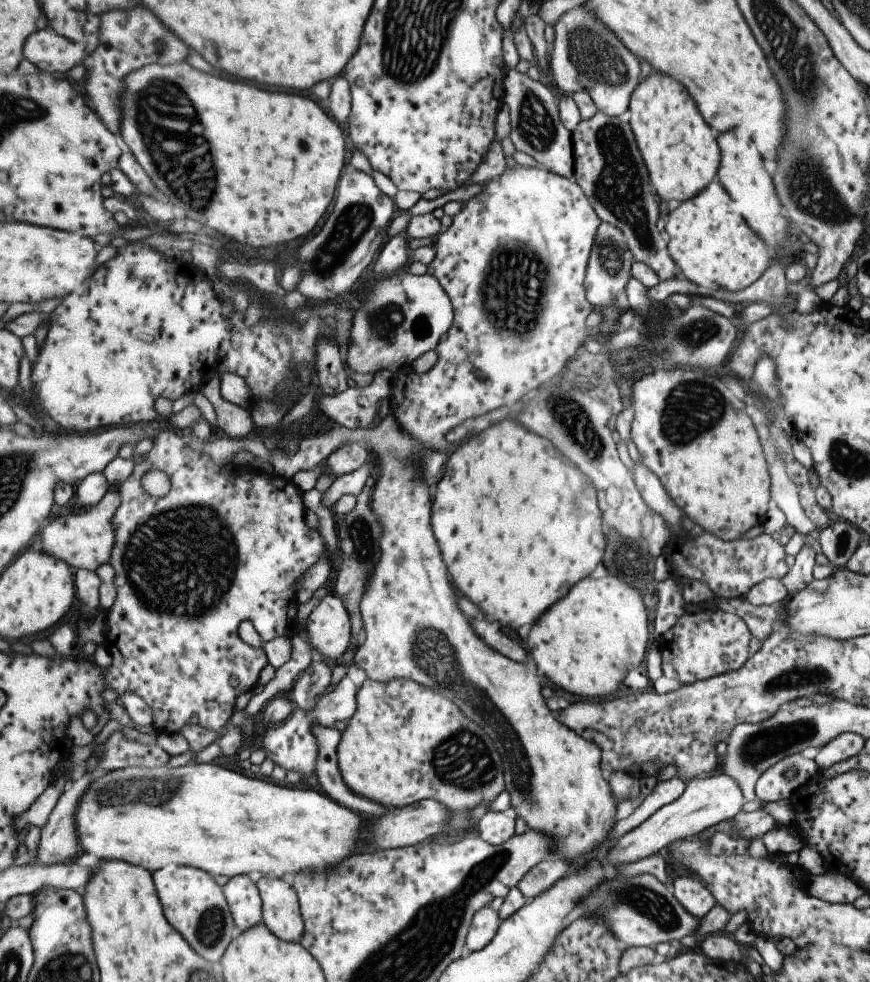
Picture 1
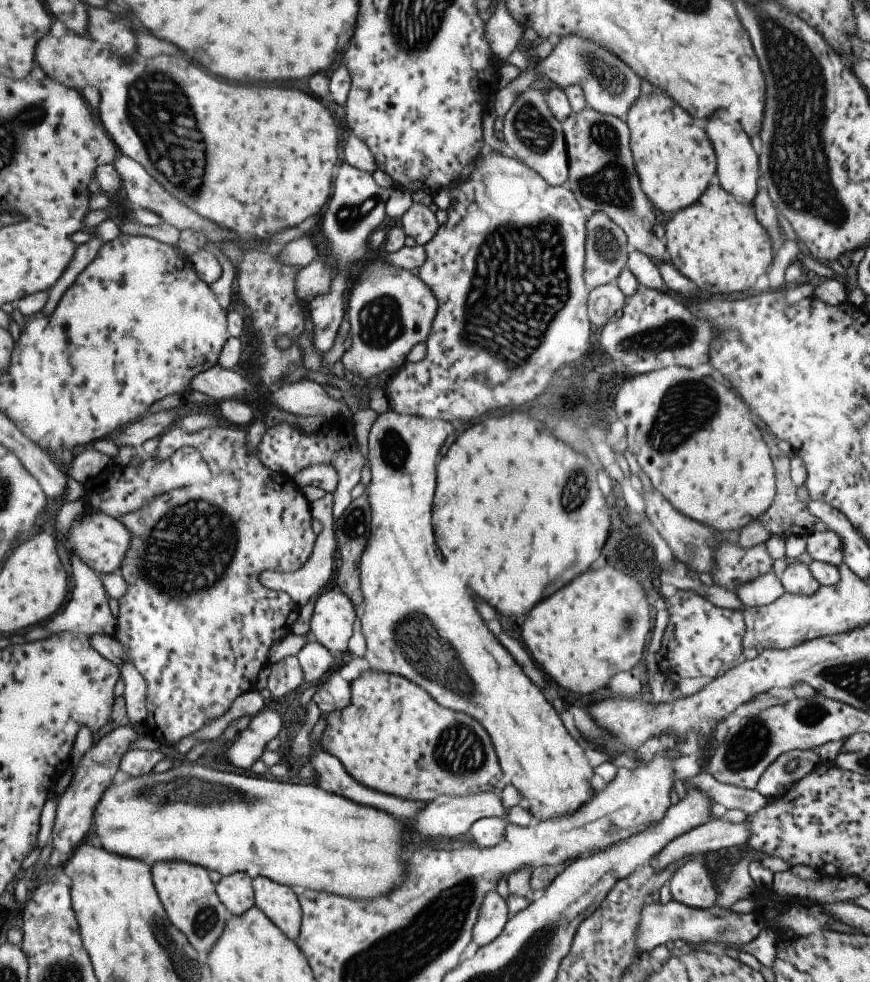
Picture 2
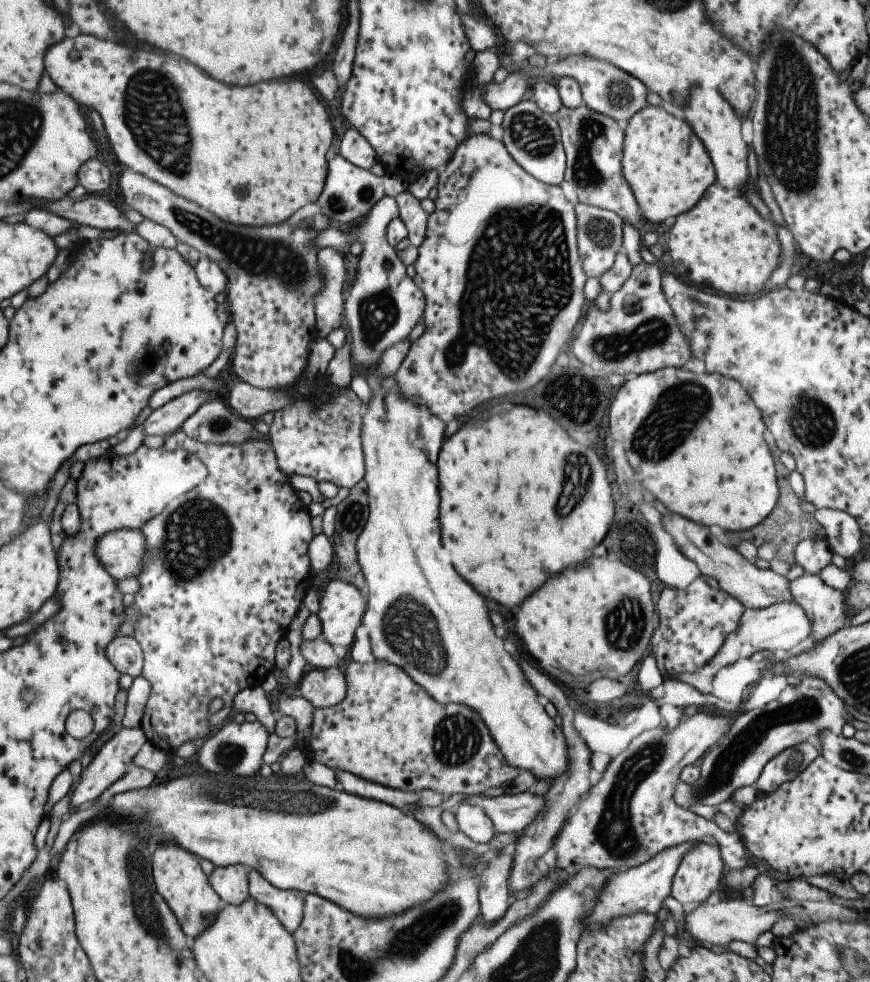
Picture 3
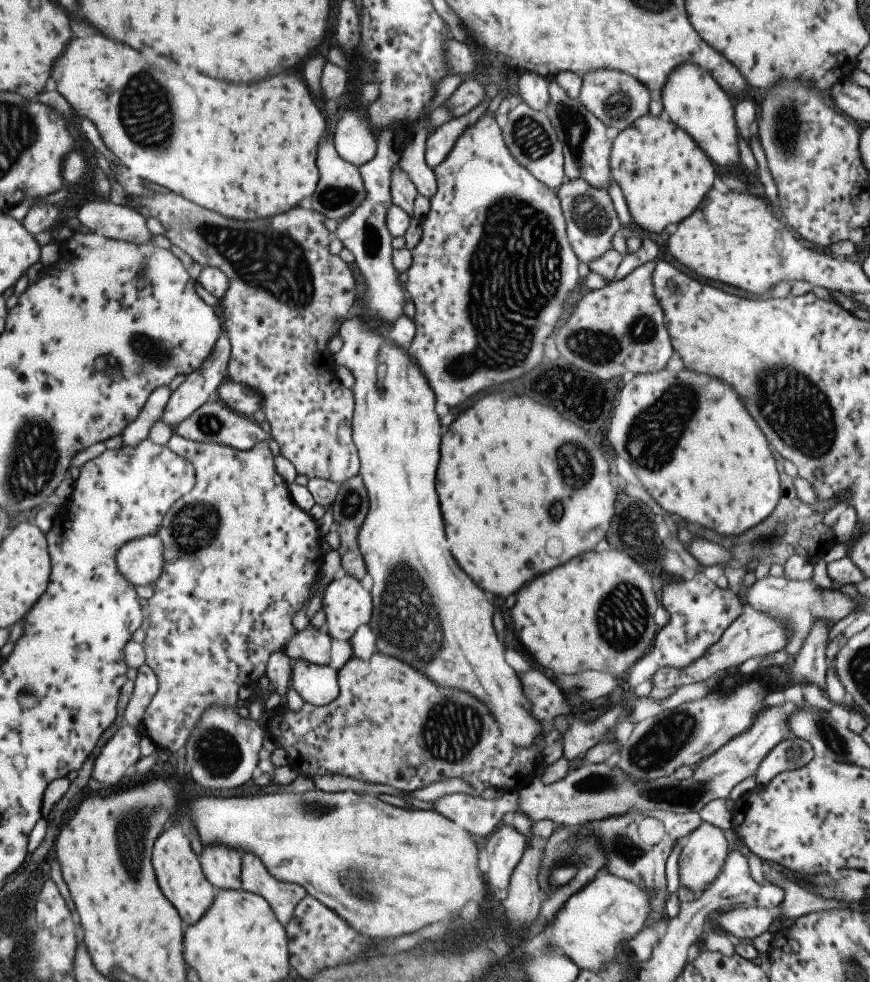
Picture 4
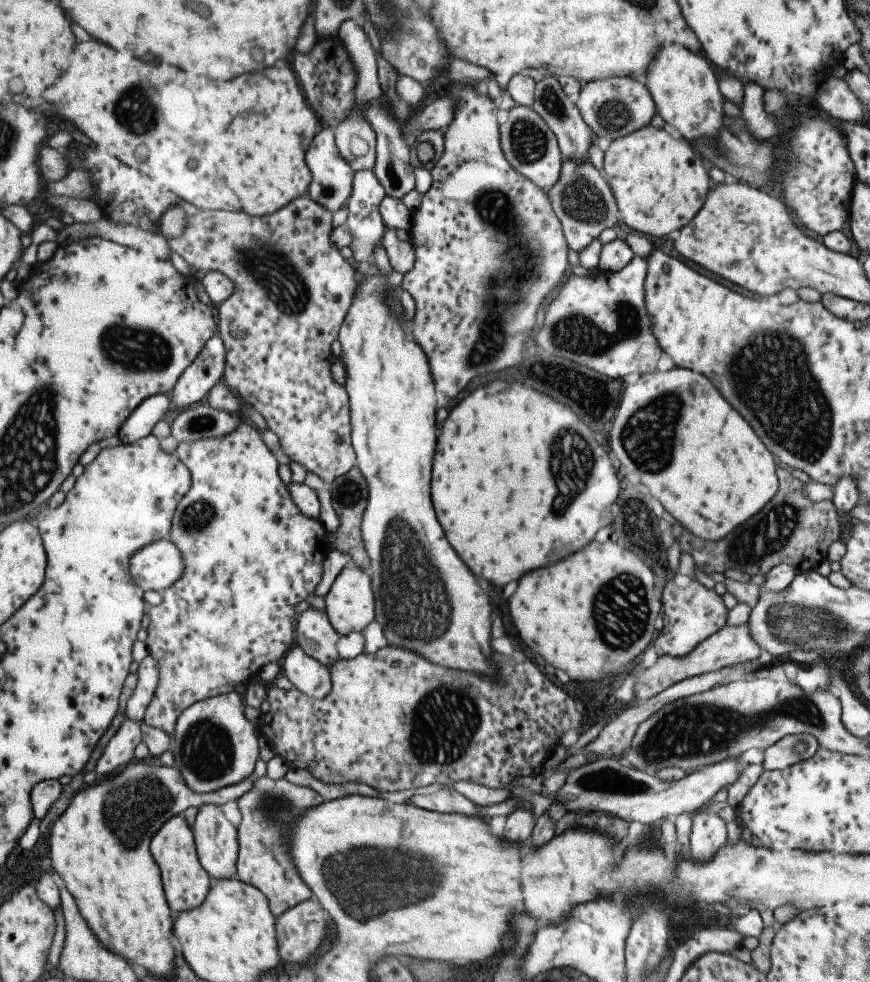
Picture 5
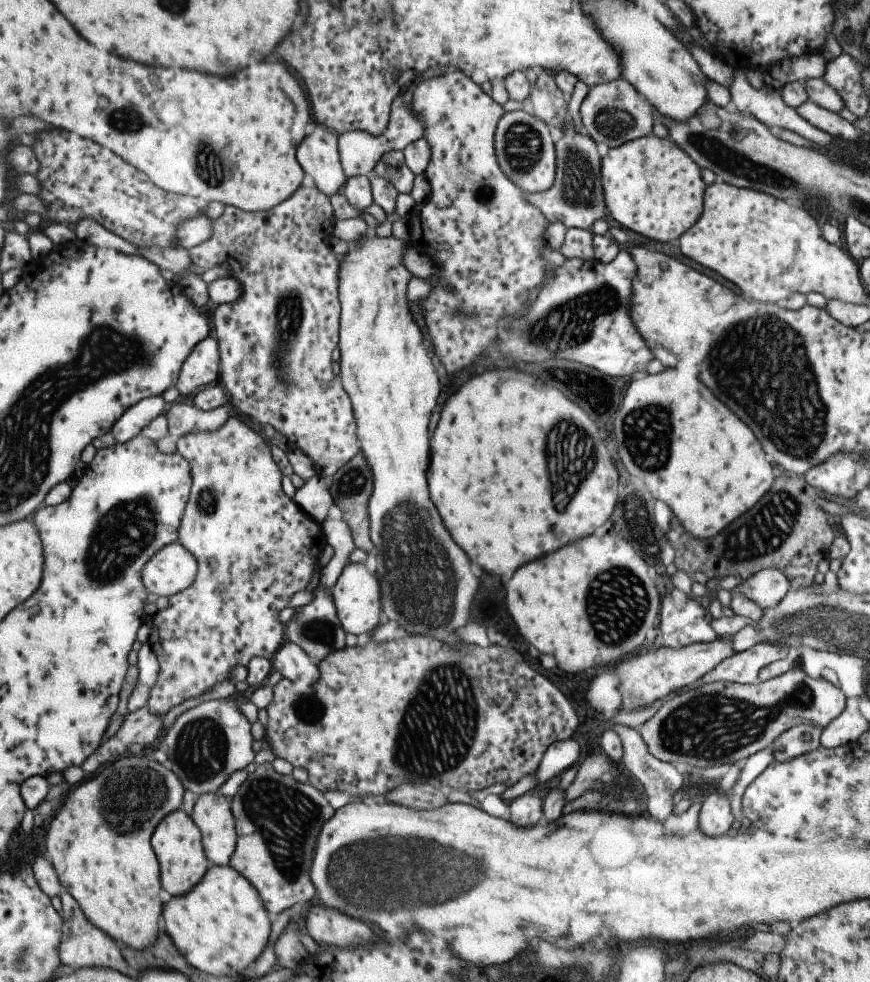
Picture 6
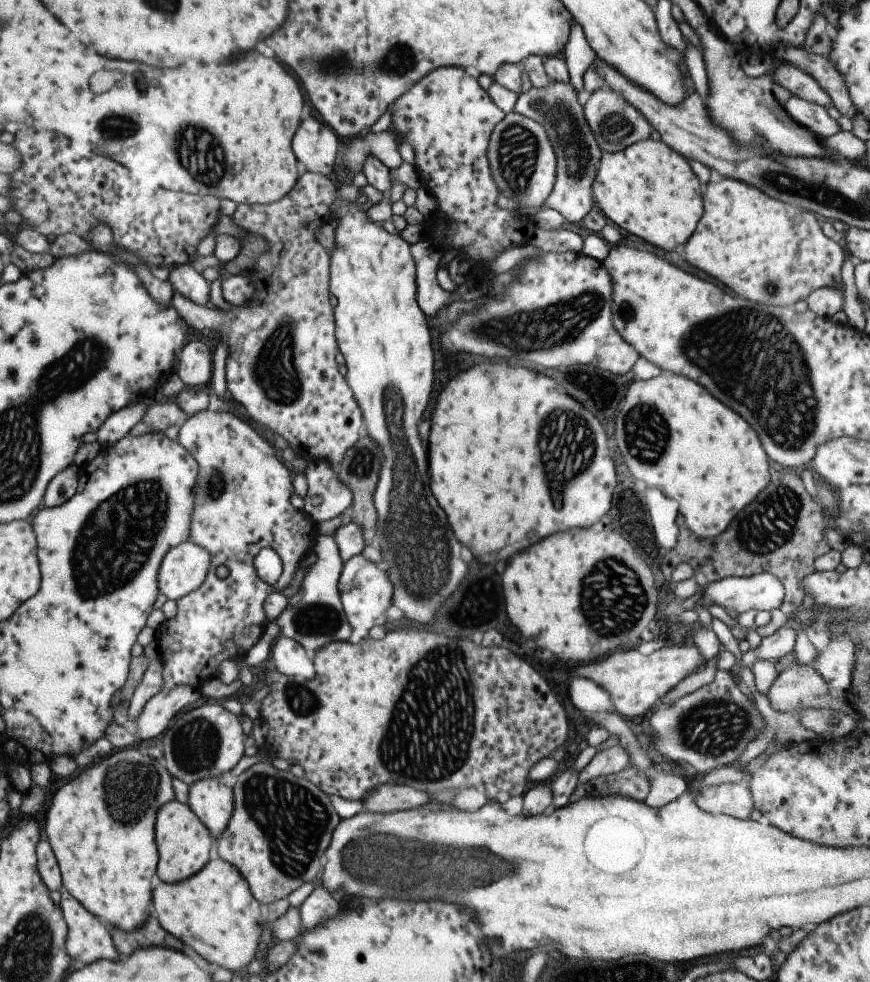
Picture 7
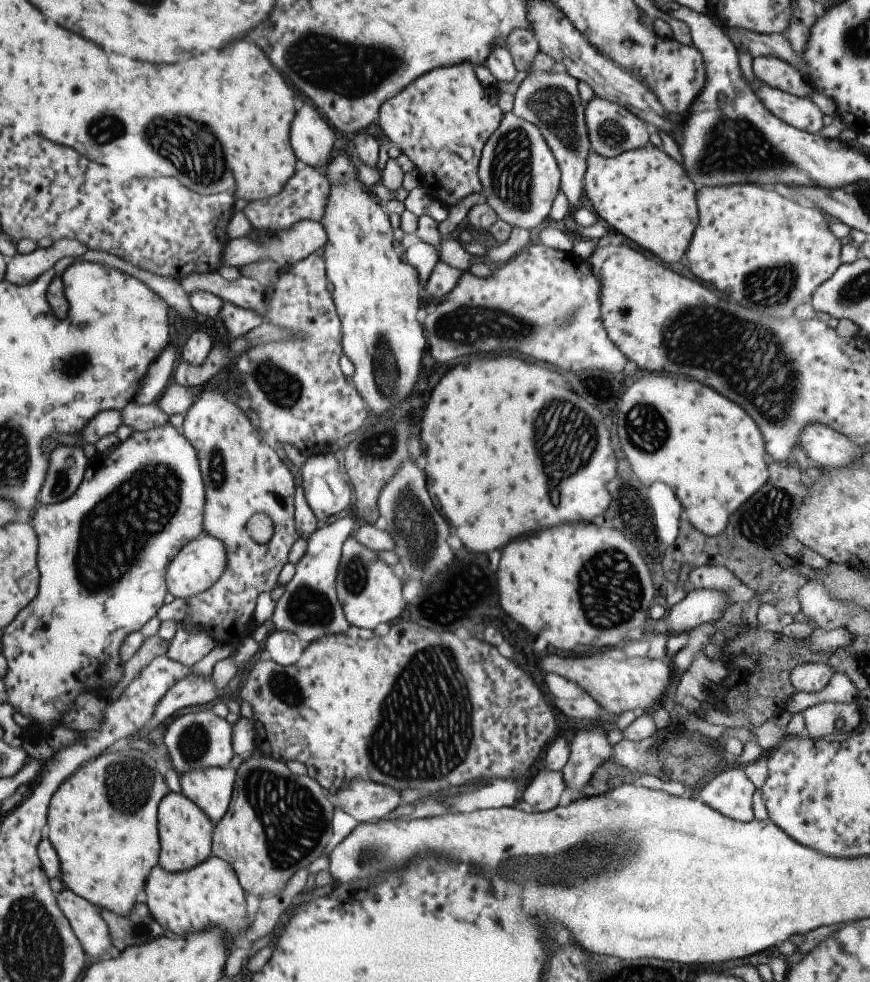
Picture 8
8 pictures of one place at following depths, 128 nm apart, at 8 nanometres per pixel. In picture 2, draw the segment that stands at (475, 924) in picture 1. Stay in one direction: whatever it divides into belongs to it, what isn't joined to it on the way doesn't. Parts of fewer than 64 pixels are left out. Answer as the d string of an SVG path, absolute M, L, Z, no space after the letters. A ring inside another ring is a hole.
M496 891L488 893L480 905L480 910L472 927L472 938L478 948L482 948L492 942L504 928L507 920L508 909L506 903Z

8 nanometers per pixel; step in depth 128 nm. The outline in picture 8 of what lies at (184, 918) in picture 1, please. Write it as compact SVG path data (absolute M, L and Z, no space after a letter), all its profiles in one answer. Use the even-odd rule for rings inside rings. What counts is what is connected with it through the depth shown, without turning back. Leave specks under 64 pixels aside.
M171 791L157 806L158 866L167 872L183 872L209 858L214 824L193 802Z

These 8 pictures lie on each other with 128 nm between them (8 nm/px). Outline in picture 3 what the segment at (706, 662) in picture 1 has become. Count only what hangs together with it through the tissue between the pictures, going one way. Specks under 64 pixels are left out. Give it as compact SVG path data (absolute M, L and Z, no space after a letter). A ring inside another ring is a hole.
M701 576L694 578L683 590L665 587L660 592L654 608L659 618L661 639L650 653L653 654L655 666L663 679L677 674L697 672L705 662L709 662L721 648L727 634L737 628L745 609L741 602L737 602L720 587L708 586Z

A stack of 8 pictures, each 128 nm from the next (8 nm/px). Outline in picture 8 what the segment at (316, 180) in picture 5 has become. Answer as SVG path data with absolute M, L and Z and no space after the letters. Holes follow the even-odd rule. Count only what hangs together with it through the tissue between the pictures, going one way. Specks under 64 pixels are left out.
M303 104L289 126L289 144L301 165L324 170L333 158L335 132L317 110Z

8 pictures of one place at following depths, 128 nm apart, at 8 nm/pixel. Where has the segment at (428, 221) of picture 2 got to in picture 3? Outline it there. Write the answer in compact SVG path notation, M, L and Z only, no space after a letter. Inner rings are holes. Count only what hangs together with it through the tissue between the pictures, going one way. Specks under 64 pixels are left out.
M407 189L393 197L393 200L397 204L398 217L405 225L409 244L417 248L425 236L428 214L425 214L425 211L419 206L419 200L411 196Z

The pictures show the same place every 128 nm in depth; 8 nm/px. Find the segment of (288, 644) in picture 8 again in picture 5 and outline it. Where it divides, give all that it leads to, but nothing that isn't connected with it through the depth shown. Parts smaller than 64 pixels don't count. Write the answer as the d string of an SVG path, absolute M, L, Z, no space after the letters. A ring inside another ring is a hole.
M296 645L283 655L281 668L292 686L309 698L323 698L331 690L328 667L313 660Z

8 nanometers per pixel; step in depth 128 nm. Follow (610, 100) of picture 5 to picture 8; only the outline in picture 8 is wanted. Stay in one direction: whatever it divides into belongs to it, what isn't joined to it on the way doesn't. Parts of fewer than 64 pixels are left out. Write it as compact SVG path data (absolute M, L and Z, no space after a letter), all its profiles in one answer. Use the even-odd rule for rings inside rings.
M593 96L584 104L584 122L591 151L603 157L615 157L624 151L648 145L650 129L625 108Z

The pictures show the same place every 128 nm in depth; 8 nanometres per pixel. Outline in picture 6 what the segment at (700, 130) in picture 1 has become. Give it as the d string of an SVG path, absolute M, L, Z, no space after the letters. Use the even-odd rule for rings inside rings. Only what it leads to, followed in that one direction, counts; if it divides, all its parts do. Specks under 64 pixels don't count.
M647 134L610 148L600 158L601 190L607 214L623 226L658 242L679 238L701 214L705 184L697 164L668 137Z

